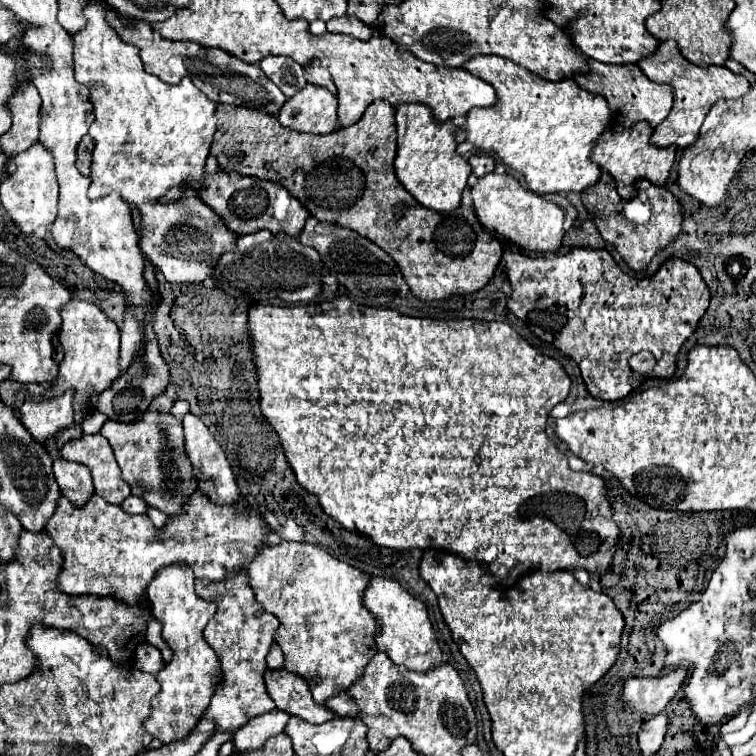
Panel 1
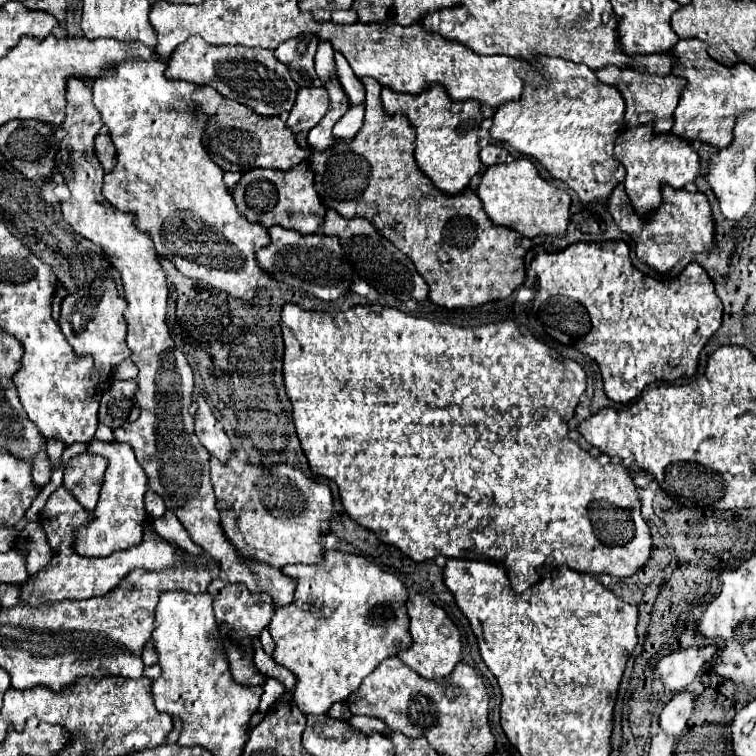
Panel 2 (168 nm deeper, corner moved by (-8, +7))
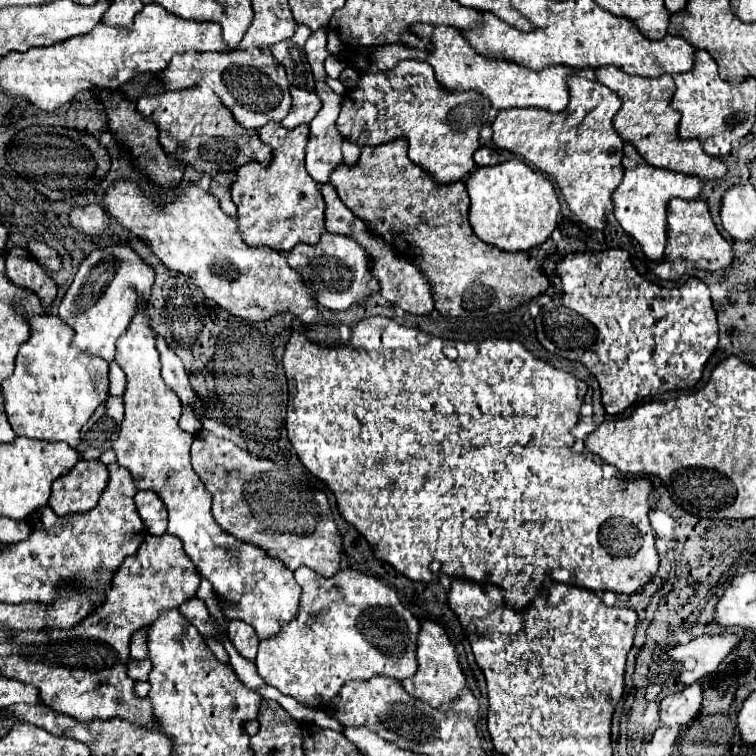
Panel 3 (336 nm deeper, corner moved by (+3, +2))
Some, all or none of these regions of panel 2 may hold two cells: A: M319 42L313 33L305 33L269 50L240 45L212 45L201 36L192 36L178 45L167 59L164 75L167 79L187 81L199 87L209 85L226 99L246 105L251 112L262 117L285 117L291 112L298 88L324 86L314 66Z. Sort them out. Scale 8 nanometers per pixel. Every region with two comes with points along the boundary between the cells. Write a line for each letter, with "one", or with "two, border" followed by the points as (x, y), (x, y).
A: two, border (274, 50), (273, 53), (290, 70), (292, 80), (298, 87)

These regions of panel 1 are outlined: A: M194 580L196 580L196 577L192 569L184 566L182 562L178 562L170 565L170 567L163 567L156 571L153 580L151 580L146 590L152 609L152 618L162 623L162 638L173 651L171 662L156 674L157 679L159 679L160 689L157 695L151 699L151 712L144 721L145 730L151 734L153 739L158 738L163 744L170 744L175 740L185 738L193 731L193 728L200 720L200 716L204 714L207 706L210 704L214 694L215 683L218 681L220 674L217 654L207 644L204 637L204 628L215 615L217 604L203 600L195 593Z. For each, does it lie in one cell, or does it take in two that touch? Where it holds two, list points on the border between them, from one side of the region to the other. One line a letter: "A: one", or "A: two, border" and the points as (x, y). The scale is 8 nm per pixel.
A: one

